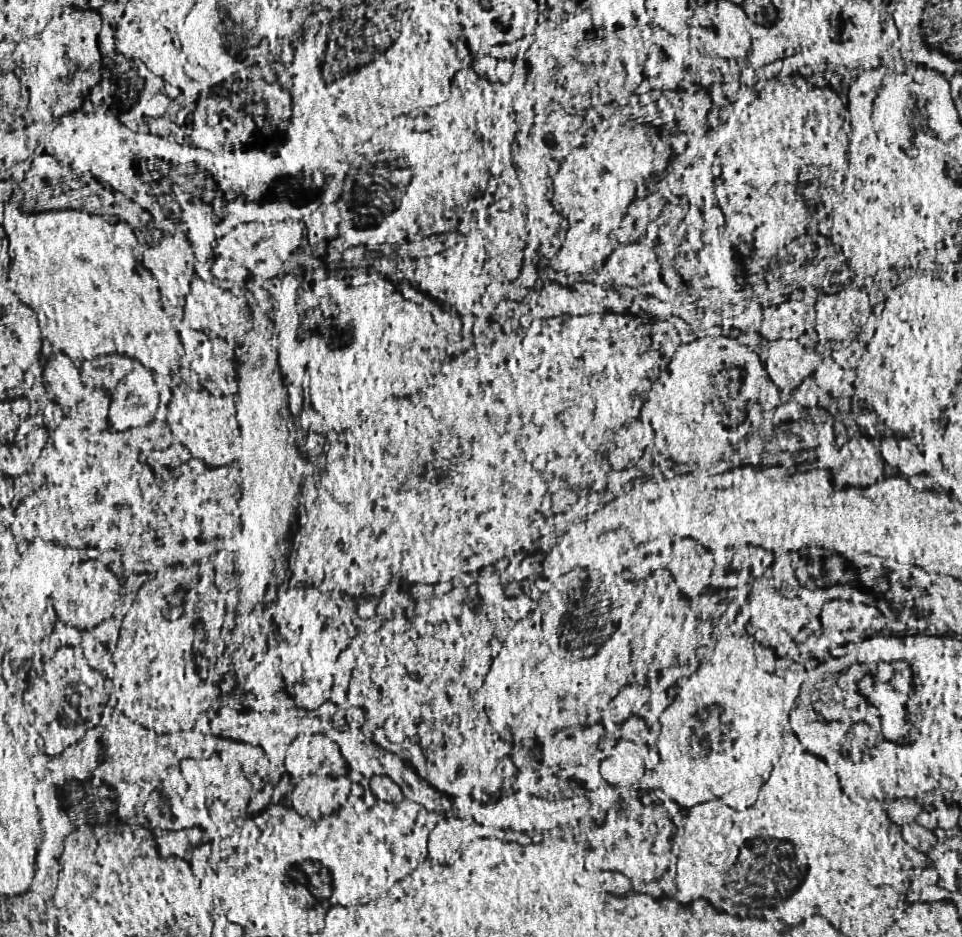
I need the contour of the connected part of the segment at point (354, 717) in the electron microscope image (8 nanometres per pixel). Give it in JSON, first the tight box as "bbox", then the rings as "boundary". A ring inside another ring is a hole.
{"bbox":[345,705,365,729],"boundary":[[[351,705],[351,707],[345,711],[345,719],[347,719],[349,727],[361,729],[363,723],[365,723],[365,711],[363,711],[361,707],[353,707],[353,705]]]}

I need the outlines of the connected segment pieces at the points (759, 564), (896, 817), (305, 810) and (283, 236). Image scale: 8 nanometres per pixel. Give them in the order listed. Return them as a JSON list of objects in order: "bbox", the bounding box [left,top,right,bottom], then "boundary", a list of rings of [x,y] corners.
[{"bbox":[711,545,775,589],"boundary":[[[743,545],[727,551],[725,555],[715,555],[715,571],[711,577],[711,587],[715,589],[743,589],[759,581],[771,567],[775,555],[761,547]]]},{"bbox":[887,801,919,827],"boundary":[[[893,801],[893,803],[887,807],[889,819],[891,819],[895,825],[899,825],[899,827],[907,825],[909,821],[915,821],[917,811],[919,811],[919,809],[917,809],[917,805],[915,805],[913,801]]]},{"bbox":[291,775,351,819],"boundary":[[[303,775],[291,793],[291,805],[297,813],[309,819],[321,819],[337,809],[351,795],[349,777],[331,775]]]},{"bbox":[213,219,303,279],"boundary":[[[285,219],[285,221],[273,221],[273,223],[249,223],[249,225],[239,225],[221,235],[213,249],[215,255],[233,259],[241,267],[245,267],[249,273],[257,273],[265,279],[275,277],[281,269],[281,263],[299,247],[303,237],[303,227],[299,221]]]}]

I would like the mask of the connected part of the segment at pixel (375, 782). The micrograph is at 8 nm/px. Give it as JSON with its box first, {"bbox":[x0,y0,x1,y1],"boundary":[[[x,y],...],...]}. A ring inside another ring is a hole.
{"bbox":[369,775,403,801],"boundary":[[[375,775],[375,777],[371,777],[371,785],[369,785],[369,787],[377,793],[377,797],[387,799],[387,801],[397,801],[397,799],[403,797],[401,787],[399,787],[397,783],[393,783],[393,781],[391,781],[389,777],[385,777],[385,775]]]}

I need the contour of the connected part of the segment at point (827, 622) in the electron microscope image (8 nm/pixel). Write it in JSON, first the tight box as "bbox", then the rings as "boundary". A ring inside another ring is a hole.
{"bbox":[821,599,859,629],"boundary":[[[829,599],[821,607],[821,623],[827,629],[853,629],[859,623],[855,605],[845,599]]]}

